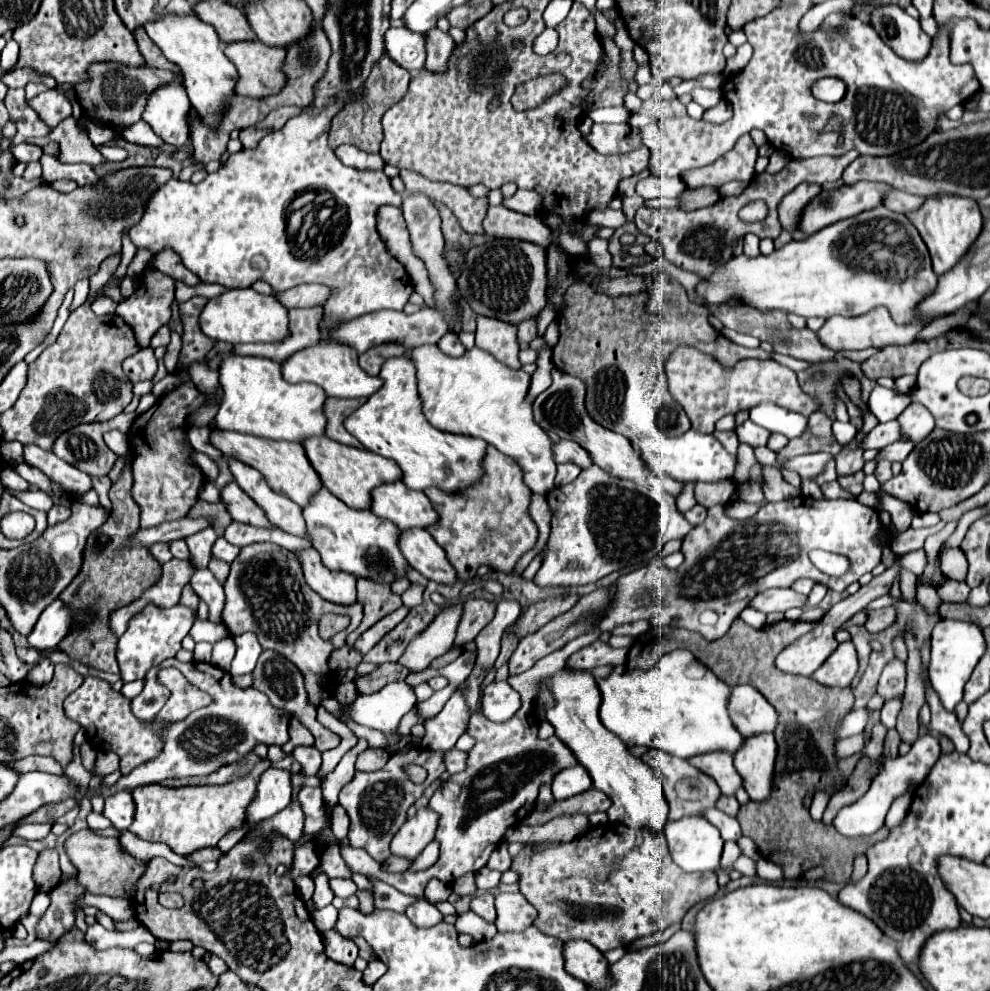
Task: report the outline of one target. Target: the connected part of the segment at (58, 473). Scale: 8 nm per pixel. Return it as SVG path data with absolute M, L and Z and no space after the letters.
M24 446L24 460L26 464L42 470L70 498L78 498L88 490L92 490L92 480L88 474L72 468L72 464L56 458L56 454L48 450L42 450L38 446Z

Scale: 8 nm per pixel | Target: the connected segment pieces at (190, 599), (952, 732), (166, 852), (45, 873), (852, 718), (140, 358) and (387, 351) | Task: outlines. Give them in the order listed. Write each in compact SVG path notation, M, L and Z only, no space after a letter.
M190 584L184 586L184 592L182 592L182 598L180 598L180 604L188 606L188 608L192 608L192 610L198 608L198 596L192 592L192 586L190 586Z
M930 682L926 684L926 702L930 706L932 720L930 720L928 726L920 726L918 736L926 736L932 730L942 732L944 736L948 736L954 742L956 752L966 754L968 748L970 748L970 742L968 742L966 734L962 732L962 724L958 722L958 718L956 718L954 712L948 712L948 710L944 710L944 706L940 706L940 698L936 698L936 692L932 690Z
M122 830L118 834L118 842L124 842L124 848L128 850L128 854L132 854L134 858L138 860L146 860L148 858L154 858L154 856L164 856L168 862L176 864L176 866L184 866L184 868L200 868L200 870L206 870L206 872L214 871L217 868L216 862L204 862L204 864L196 864L192 860L186 860L182 856L176 856L166 844L150 844L150 842L144 842L142 838L134 836L132 832L128 830Z
M44 848L38 854L32 878L34 878L36 886L38 886L38 890L46 890L46 892L50 892L58 884L58 880L60 880L60 866L58 866L58 852L56 850Z
M862 708L862 710L854 710L844 722L842 722L842 728L838 730L838 736L840 738L844 738L844 736L850 736L852 732L862 732L862 726L866 726L866 718L868 718L868 712L866 712L866 708Z
M142 348L124 362L124 374L132 384L142 380L152 380L156 374L156 358L152 348Z
M386 344L386 346L376 346L376 348L370 348L368 352L360 354L360 368L370 374L370 376L378 376L382 364L388 360L388 358L394 358L394 356L404 356L404 348L400 344Z

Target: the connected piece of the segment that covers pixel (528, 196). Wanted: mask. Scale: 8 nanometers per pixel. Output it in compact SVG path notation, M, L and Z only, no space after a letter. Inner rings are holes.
M518 190L512 198L504 200L504 206L520 214L538 214L542 208L542 198L534 190Z

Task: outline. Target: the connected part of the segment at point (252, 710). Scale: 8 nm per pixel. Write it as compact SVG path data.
M172 658L172 660L164 660L156 668L148 670L148 674L144 678L144 690L136 698L130 700L132 714L136 718L152 720L169 698L170 690L166 686L156 684L156 672L160 668L166 668L166 666L178 668L192 686L196 686L198 690L210 694L212 702L206 708L200 708L194 714L190 714L186 720L172 724L166 730L162 754L158 758L154 758L152 762L146 762L144 766L134 768L132 774L122 776L116 782L116 786L102 790L104 798L112 796L116 790L130 790L130 788L136 788L136 786L160 784L166 778L210 774L210 772L218 770L220 766L232 764L238 758L246 756L258 742L284 746L290 740L290 736L288 736L290 714L286 710L280 710L280 708L272 706L268 702L268 696L260 694L254 688L242 690L242 688L234 686L228 672L224 672L224 670L212 666L212 664L204 664L204 662L188 662L188 664L184 664L184 662L178 662L176 658Z

